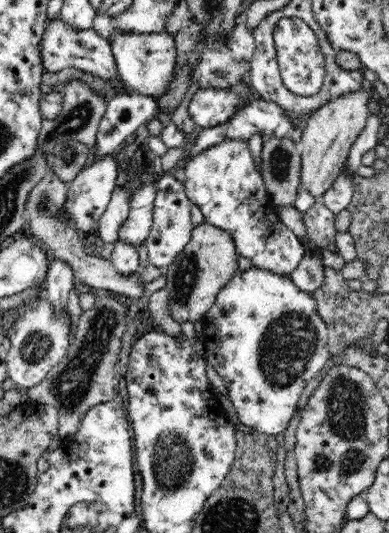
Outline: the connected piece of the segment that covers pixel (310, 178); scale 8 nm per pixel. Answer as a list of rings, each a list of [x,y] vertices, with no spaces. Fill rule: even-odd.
[[[361,85],[361,88],[349,94],[341,94],[324,102],[317,110],[311,113],[305,128],[302,128],[300,141],[303,142],[301,156],[301,186],[318,199],[337,178],[340,168],[348,158],[350,148],[355,139],[361,135],[366,127],[371,100],[370,86]]]

